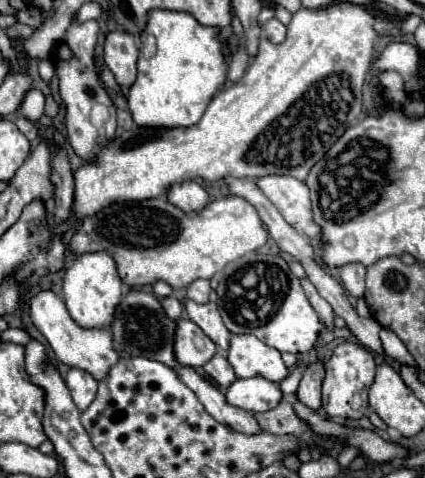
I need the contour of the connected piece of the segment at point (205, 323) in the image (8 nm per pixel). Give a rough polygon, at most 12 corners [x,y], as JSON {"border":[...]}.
{"border":[[186,299],[190,321],[228,351],[232,333],[224,327],[216,303]]}

